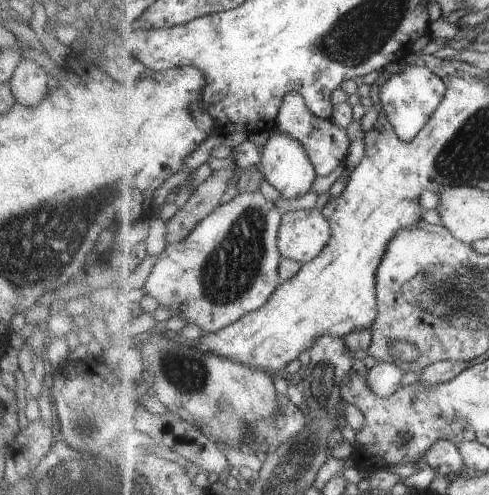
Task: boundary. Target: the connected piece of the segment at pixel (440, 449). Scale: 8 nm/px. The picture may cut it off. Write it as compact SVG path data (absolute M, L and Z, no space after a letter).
M439 440L435 442L429 452L425 454L423 460L435 471L437 476L451 478L457 474L462 474L465 460L463 453L454 441Z

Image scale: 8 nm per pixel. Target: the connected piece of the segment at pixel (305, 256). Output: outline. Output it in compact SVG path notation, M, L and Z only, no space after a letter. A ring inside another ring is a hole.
M299 209L284 213L278 234L278 247L283 258L297 260L302 265L317 258L327 246L332 230L330 221L322 211L313 209Z

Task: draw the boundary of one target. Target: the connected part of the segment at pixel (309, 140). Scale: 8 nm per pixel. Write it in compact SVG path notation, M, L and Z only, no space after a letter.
M299 92L287 93L283 106L281 110L279 110L278 118L271 126L271 130L275 132L285 132L285 134L297 138L297 140L303 144L303 148L307 149L319 176L327 176L327 174L331 174L339 164L343 165L345 158L347 158L347 148L351 146L352 141L349 140L346 128L341 128L341 126L333 124L332 120L317 118L317 116L309 110L305 98L303 98Z

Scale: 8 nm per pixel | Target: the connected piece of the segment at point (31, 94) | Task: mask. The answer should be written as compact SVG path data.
M23 58L17 61L17 66L6 83L14 102L21 106L37 104L47 94L51 84L43 68L39 68L36 62Z

